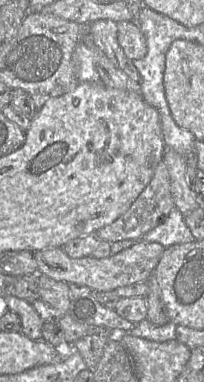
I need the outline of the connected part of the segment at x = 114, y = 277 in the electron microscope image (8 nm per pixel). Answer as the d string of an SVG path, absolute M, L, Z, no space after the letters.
M138 241L133 246L126 248L107 258L72 258L62 248L50 248L33 252L38 265L38 274L44 274L56 281L68 284L86 285L93 291L113 291L120 287L148 282L153 275L165 247L156 242Z

